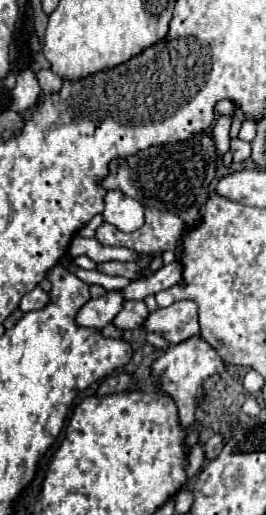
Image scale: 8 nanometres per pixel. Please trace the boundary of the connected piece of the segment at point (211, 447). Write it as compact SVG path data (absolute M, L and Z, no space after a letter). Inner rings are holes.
M213 435L207 443L205 443L205 455L207 455L207 459L215 459L221 451L223 451L223 447L225 447L225 439L223 439L223 435Z

